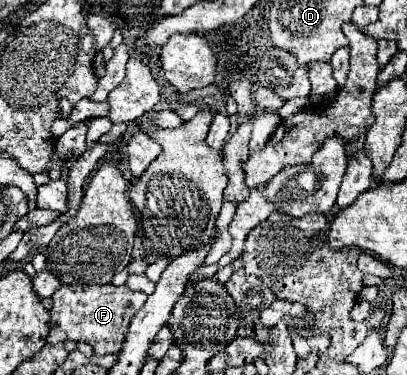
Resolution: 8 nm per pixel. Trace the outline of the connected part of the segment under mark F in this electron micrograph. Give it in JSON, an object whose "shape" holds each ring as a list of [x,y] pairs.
{"shape":[[[61,286],[53,296],[49,334],[45,344],[57,344],[65,340],[87,342],[95,354],[117,354],[121,342],[127,336],[131,318],[137,314],[148,298],[143,292],[133,292],[127,286]]]}

